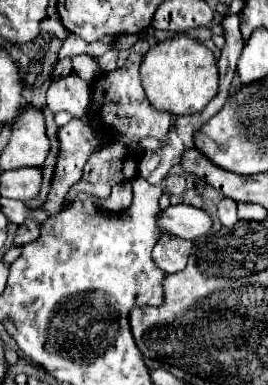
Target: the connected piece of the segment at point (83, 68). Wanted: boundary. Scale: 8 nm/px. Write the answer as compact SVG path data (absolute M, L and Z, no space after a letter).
M76 56L76 58L72 58L72 62L74 62L74 72L78 74L82 80L92 82L92 80L96 80L96 76L102 74L100 66L94 62L92 56Z

